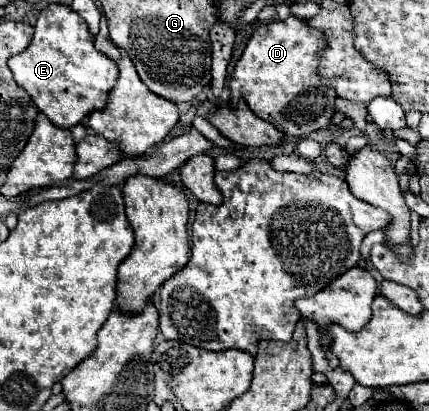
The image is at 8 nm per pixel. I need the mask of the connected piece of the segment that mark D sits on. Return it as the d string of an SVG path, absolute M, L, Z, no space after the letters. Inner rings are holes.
M290 16L284 22L262 24L250 38L242 58L230 76L230 104L246 100L248 108L262 120L268 120L286 136L308 136L330 124L334 114L334 90L318 80L318 52L324 36L308 28L304 20Z

